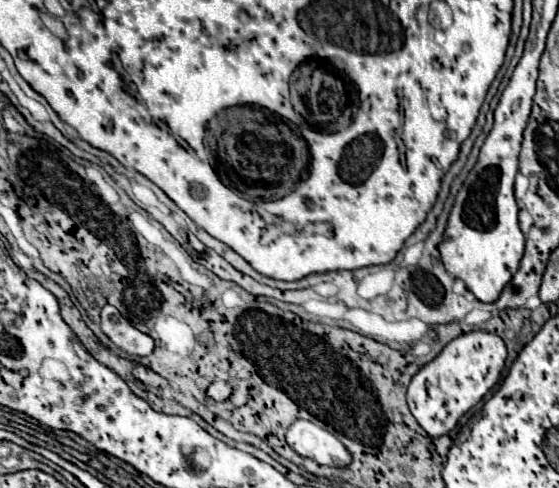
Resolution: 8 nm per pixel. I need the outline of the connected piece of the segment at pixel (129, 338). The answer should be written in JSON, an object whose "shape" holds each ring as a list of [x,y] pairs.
{"shape":[[[113,305],[103,307],[101,329],[117,347],[121,347],[131,355],[149,355],[154,350],[153,339],[141,333],[139,329],[135,329]]]}

